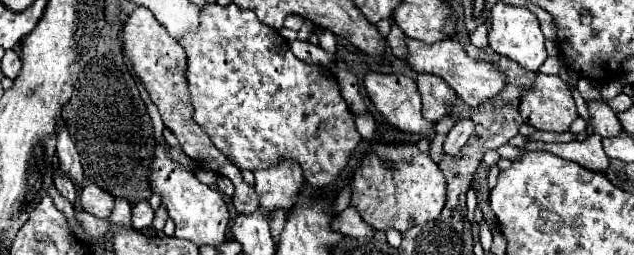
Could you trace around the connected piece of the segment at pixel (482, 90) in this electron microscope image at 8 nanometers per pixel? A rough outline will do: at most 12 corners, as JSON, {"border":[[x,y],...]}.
{"border":[[407,39],[407,63],[443,77],[471,107],[493,99],[507,75],[471,59],[457,39]]}

